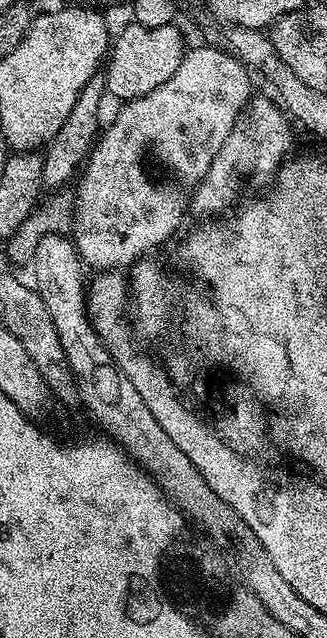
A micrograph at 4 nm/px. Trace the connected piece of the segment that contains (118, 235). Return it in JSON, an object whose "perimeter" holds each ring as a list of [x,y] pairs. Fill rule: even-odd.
{"perimeter":[[[195,45],[182,55],[180,68],[160,88],[152,88],[139,98],[132,98],[121,103],[118,115],[110,122],[110,127],[103,129],[90,149],[89,155],[80,170],[77,179],[78,191],[73,191],[74,220],[72,223],[72,241],[82,257],[83,267],[94,272],[104,270],[121,271],[133,267],[149,250],[157,248],[174,234],[174,229],[182,222],[182,213],[187,213],[188,202],[178,190],[154,182],[146,171],[146,161],[155,158],[168,173],[174,174],[178,182],[197,184],[212,168],[220,144],[228,140],[232,124],[236,124],[238,113],[252,97],[250,91],[251,71],[230,52],[214,46]]]}

